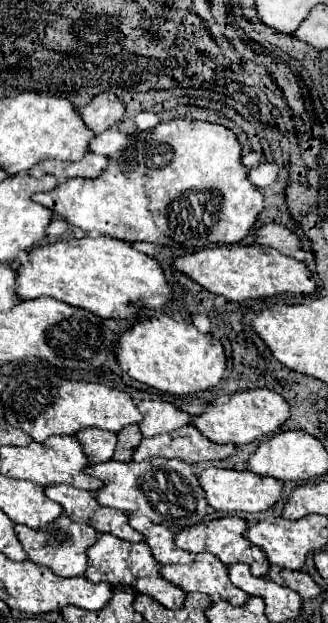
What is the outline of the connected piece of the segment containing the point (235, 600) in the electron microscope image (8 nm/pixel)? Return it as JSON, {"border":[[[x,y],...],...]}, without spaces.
{"border":[[[198,553],[192,565],[164,565],[162,575],[174,585],[180,585],[186,593],[200,591],[232,605],[244,605],[250,599],[248,593],[232,585],[228,567],[212,553]]]}

